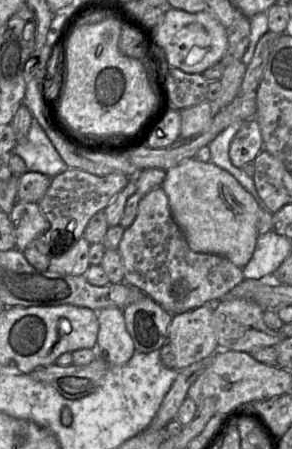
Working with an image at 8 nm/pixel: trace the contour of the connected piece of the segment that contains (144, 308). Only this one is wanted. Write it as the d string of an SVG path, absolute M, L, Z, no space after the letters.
M144 296L123 309L124 320L135 350L149 353L168 342L168 328L173 315L150 296Z

